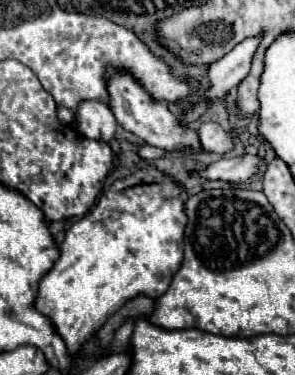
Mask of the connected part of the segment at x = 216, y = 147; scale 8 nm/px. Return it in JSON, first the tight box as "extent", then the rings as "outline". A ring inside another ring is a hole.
{"extent":[196,122,232,154],"outline":[[[202,122],[196,132],[200,138],[200,146],[208,152],[224,154],[232,148],[232,136],[216,122]]]}

